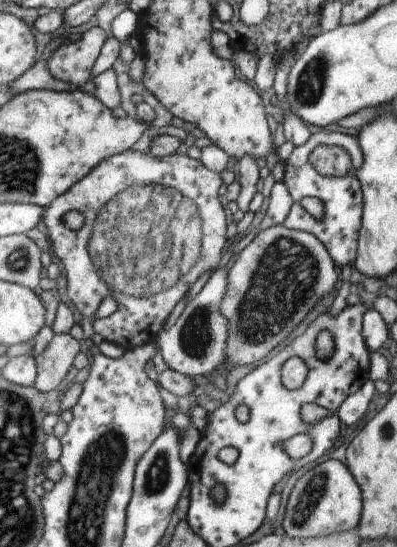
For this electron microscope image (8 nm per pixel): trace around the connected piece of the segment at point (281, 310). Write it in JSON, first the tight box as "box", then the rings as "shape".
{"box":[206,225,336,389],"shape":[[[274,225],[261,231],[246,245],[229,272],[229,289],[222,312],[229,320],[227,363],[206,377],[224,389],[226,374],[238,366],[264,360],[278,342],[282,342],[314,304],[332,292],[336,272],[322,243],[313,234]]]}

